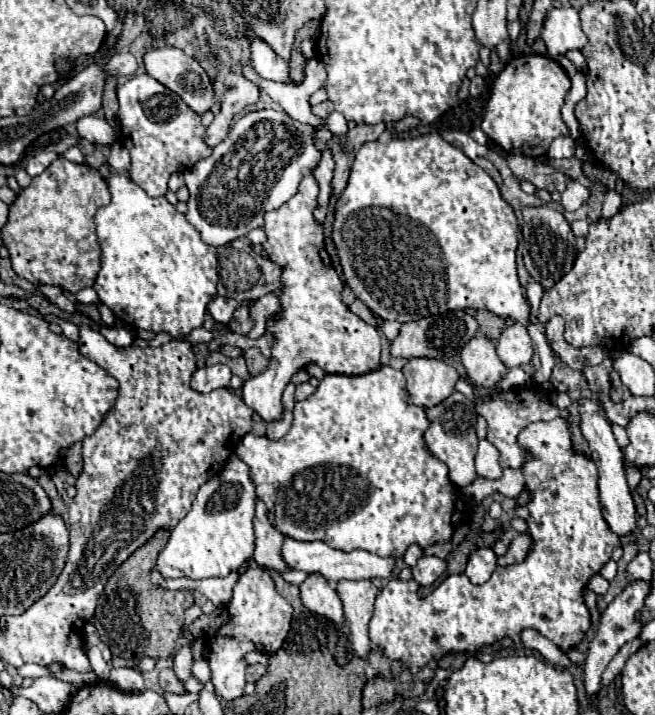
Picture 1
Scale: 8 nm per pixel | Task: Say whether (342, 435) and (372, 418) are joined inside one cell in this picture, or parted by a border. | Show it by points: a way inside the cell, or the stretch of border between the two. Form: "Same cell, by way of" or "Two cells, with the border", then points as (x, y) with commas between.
Same cell, by way of (348, 427), (366, 433)

